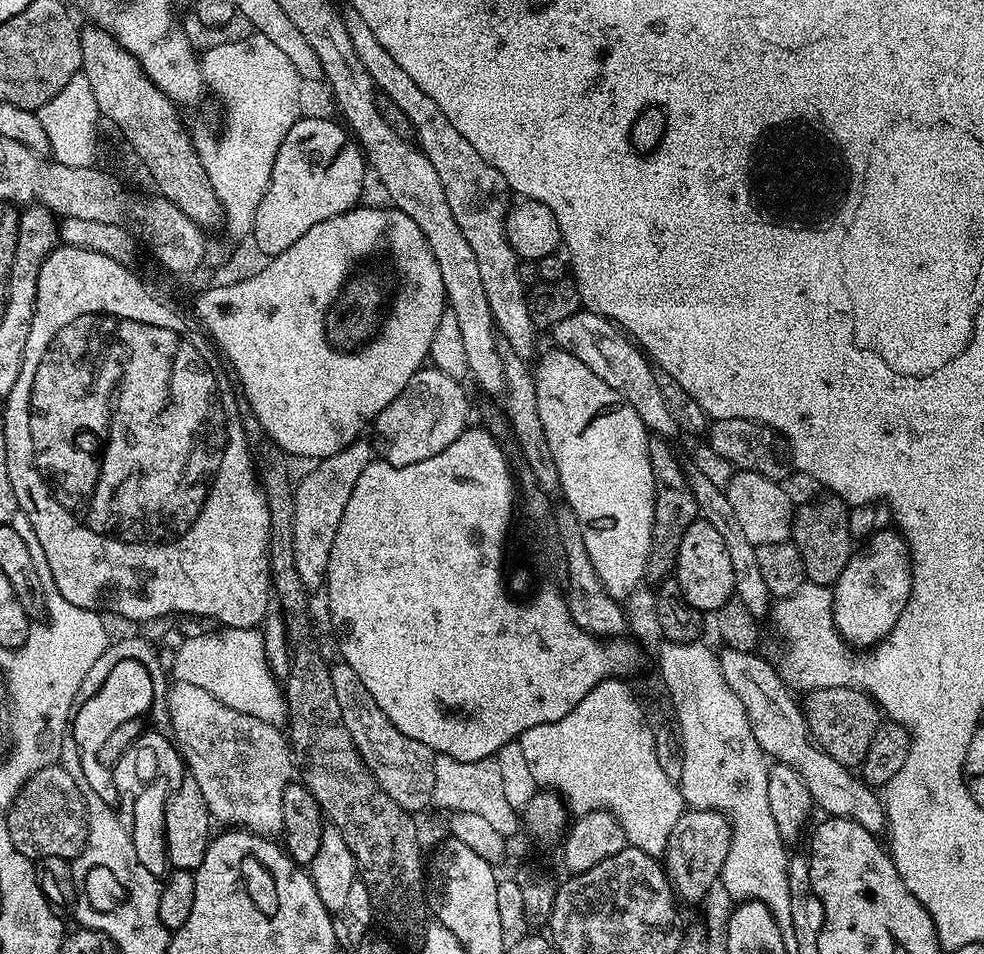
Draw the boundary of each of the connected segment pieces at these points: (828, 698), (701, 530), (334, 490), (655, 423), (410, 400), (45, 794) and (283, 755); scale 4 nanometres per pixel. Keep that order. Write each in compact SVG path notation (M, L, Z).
M822 688L809 691L803 697L802 707L816 747L830 754L834 762L850 770L859 769L882 721L876 701L858 688Z
M698 518L682 534L682 546L678 546L678 558L674 569L674 579L682 586L690 606L694 606L701 614L715 613L717 608L733 599L734 570L730 566L730 554L726 550L726 542L718 535L718 530L710 526L703 518Z
M361 438L350 446L338 450L338 454L327 456L324 460L313 463L312 469L295 485L294 498L294 566L298 566L298 578L310 590L323 589L328 578L330 562L330 546L334 546L334 534L338 534L338 522L342 522L342 510L346 510L346 502L350 502L350 490L358 483L362 470L374 459L374 448L367 439Z
M581 310L570 314L570 318L562 318L550 329L550 336L552 336L553 342L556 343L553 345L559 351L574 354L574 358L578 358L578 362L590 366L590 370L594 370L594 374L598 374L598 378L602 378L602 382L606 382L606 386L610 386L615 392L622 394L626 398L626 402L630 402L630 406L634 406L634 410L638 410L638 418L642 418L644 427L648 429L649 433L665 438L672 438L672 435L677 435L678 429L674 417L667 409L666 402L662 398L662 393L660 393L655 381L657 373L654 371L653 365L647 355L611 320L599 316L597 312Z
M431 366L416 372L414 378L406 382L406 390L402 390L402 394L398 394L398 398L394 398L386 410L376 415L374 448L379 459L394 466L410 466L425 458L434 458L434 454L442 454L442 450L446 450L446 446L461 436L470 424L464 386L461 381Z
M59 763L43 767L27 780L9 805L4 819L17 851L34 862L46 857L71 861L80 855L87 842L88 813L85 799L70 772Z
M179 682L173 683L173 685L173 688L168 692L168 720L172 723L170 736L176 748L179 749L179 754L186 765L187 771L192 778L197 780L198 787L202 790L203 797L206 798L206 806L209 807L211 819L216 822L221 820L224 826L235 826L240 830L254 832L257 836L265 838L279 837L284 831L282 826L282 790L286 790L286 786L294 776L294 757L285 733L275 724L262 722L262 718L254 718L250 714L242 714L238 710L230 710L230 706L218 702L218 698L214 698L212 694L202 690L200 686L190 686L189 684L181 684Z

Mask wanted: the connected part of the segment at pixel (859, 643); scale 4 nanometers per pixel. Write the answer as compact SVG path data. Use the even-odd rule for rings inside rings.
M881 527L869 536L865 548L853 551L846 562L846 570L837 578L832 588L832 618L840 636L856 650L867 650L879 645L890 630L900 623L900 615L912 593L912 556L908 544L895 527Z

